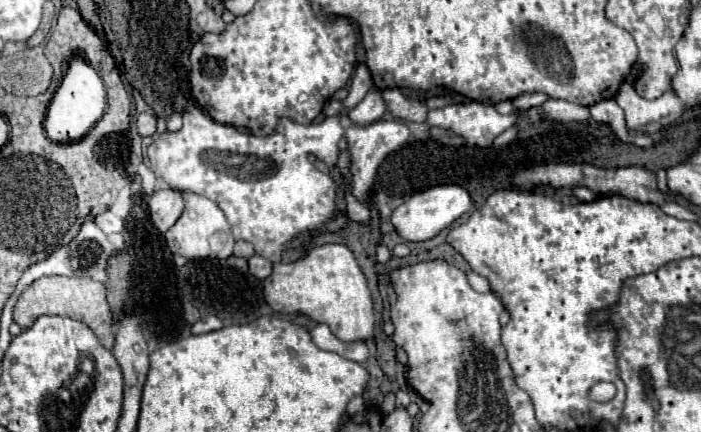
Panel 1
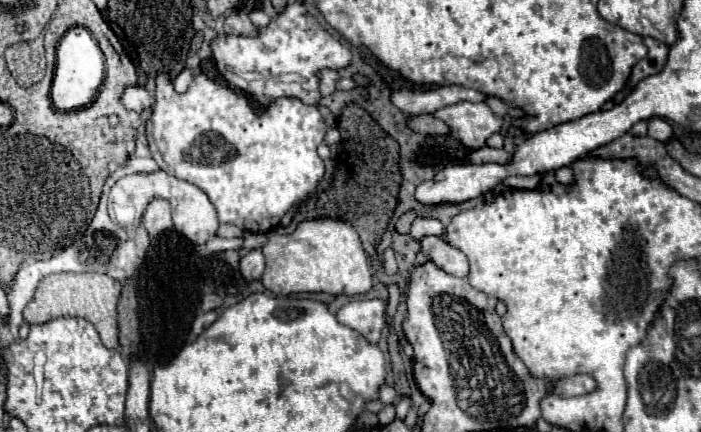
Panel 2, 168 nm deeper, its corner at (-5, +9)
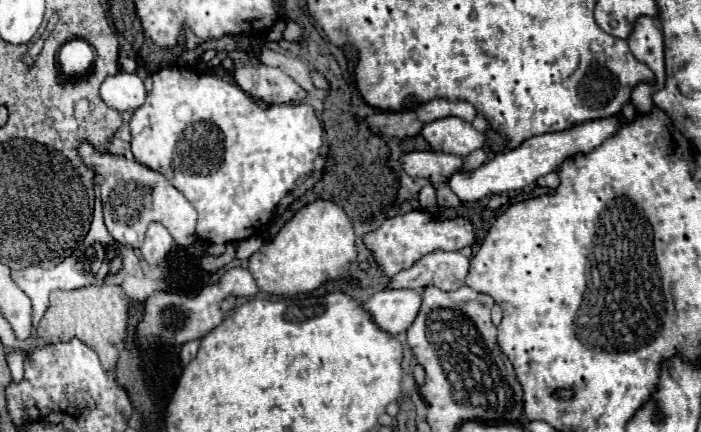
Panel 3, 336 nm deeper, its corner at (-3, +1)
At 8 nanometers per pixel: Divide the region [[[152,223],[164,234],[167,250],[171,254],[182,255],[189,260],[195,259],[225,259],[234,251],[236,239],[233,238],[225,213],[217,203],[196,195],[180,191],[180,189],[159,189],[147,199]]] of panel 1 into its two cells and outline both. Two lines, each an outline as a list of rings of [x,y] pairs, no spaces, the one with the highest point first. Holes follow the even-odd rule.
[[[159,189],[147,199],[152,223],[162,234],[166,234],[185,210],[184,191]]]
[[[184,192],[184,199],[185,210],[178,221],[166,231],[167,250],[171,254],[182,255],[189,260],[206,258],[222,260],[230,257],[236,239],[233,238],[227,217],[219,205],[207,197],[190,192]]]

